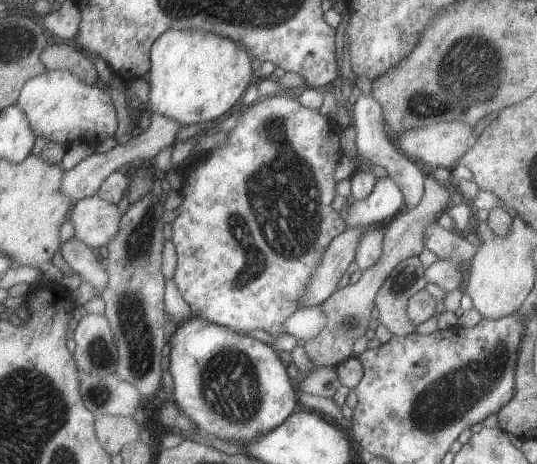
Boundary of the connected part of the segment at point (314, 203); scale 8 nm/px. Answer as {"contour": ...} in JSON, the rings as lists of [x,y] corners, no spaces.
{"contour":[[[289,92],[261,97],[246,107],[237,108],[240,117],[235,127],[223,134],[224,143],[205,155],[203,161],[196,161],[193,172],[183,179],[179,193],[183,201],[180,203],[179,215],[171,222],[170,238],[176,249],[176,268],[173,281],[183,301],[190,307],[190,313],[236,332],[250,332],[262,329],[273,337],[285,334],[284,321],[300,307],[298,300],[304,295],[312,272],[322,260],[329,242],[345,228],[344,221],[338,211],[331,208],[335,197],[337,182],[333,178],[333,167],[343,155],[339,146],[339,127],[336,123],[323,117],[319,111],[303,107]]]}

